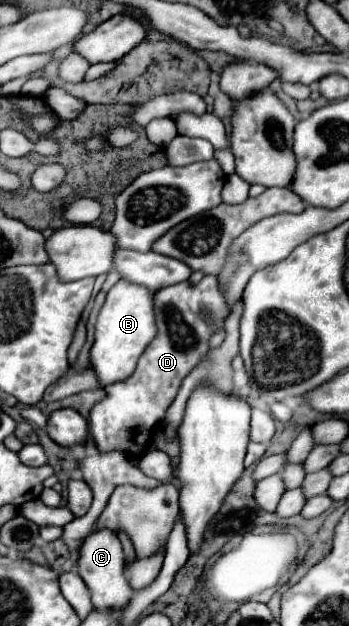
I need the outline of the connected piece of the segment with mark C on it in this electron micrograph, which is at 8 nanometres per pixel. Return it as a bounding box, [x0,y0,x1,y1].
[76,530,134,610]

